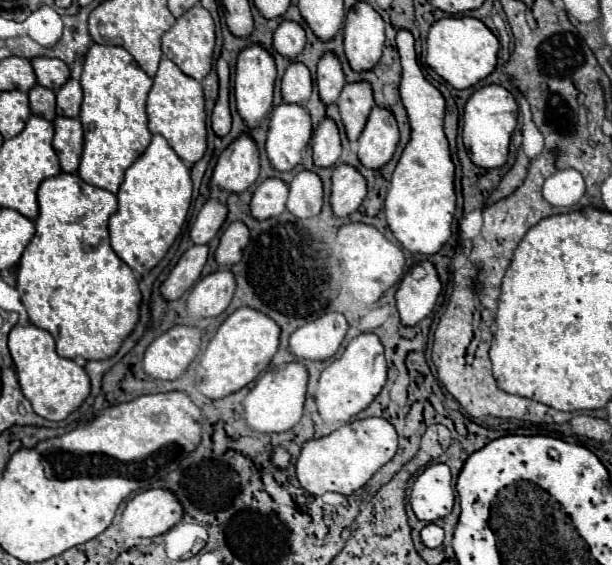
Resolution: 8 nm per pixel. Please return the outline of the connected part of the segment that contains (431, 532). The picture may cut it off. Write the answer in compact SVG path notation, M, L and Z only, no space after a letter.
M427 524L427 526L421 530L421 540L423 540L423 544L429 546L429 548L441 546L441 542L443 542L443 528L437 526L437 524Z

